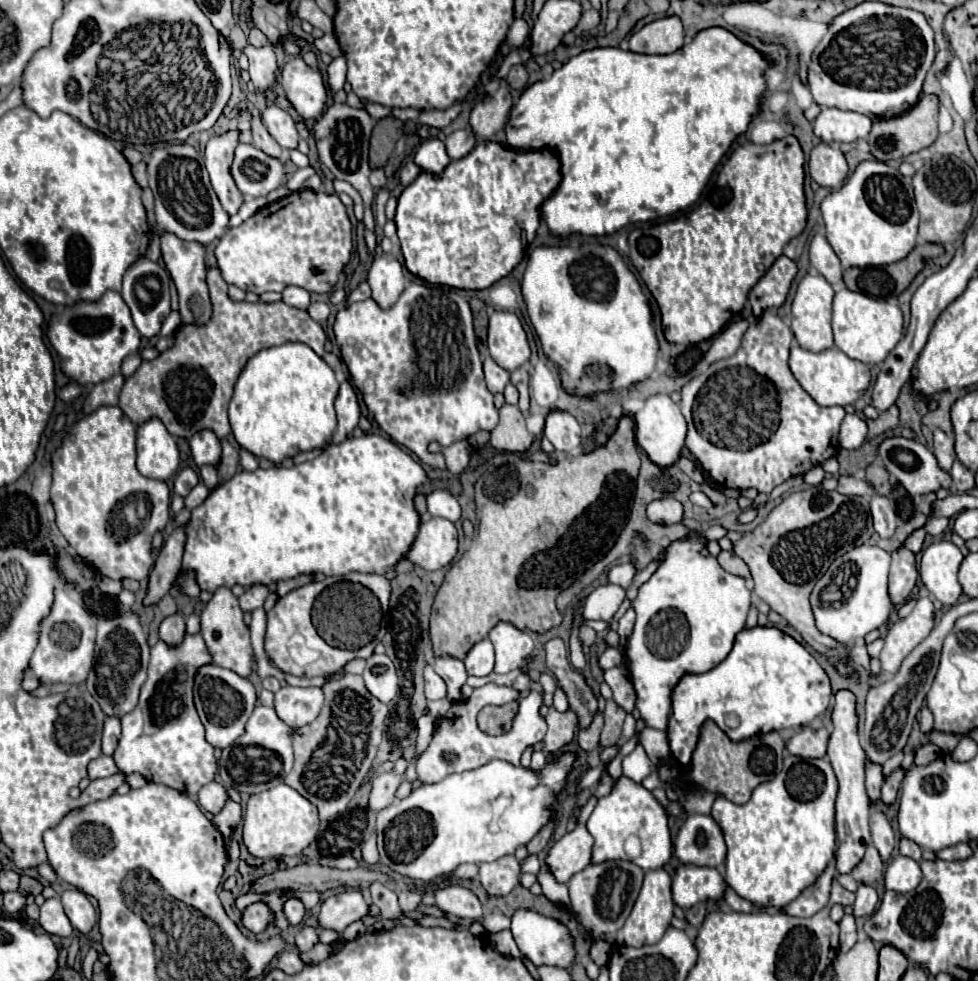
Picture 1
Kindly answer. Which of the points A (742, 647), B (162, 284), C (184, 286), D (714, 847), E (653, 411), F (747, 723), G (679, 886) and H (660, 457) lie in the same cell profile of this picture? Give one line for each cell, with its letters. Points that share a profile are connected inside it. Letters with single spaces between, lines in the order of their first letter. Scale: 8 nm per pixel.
A F
B
C
D
E H
G

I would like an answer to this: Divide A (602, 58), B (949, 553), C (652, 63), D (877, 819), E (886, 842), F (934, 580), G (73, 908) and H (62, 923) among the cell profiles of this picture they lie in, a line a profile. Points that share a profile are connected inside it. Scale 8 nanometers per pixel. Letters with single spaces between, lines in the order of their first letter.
A C
B F
D E
G
H

